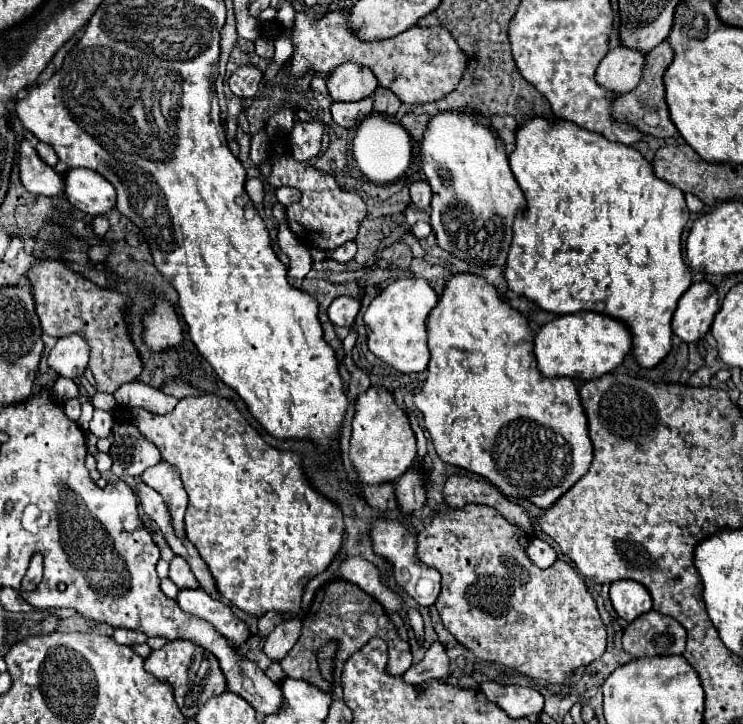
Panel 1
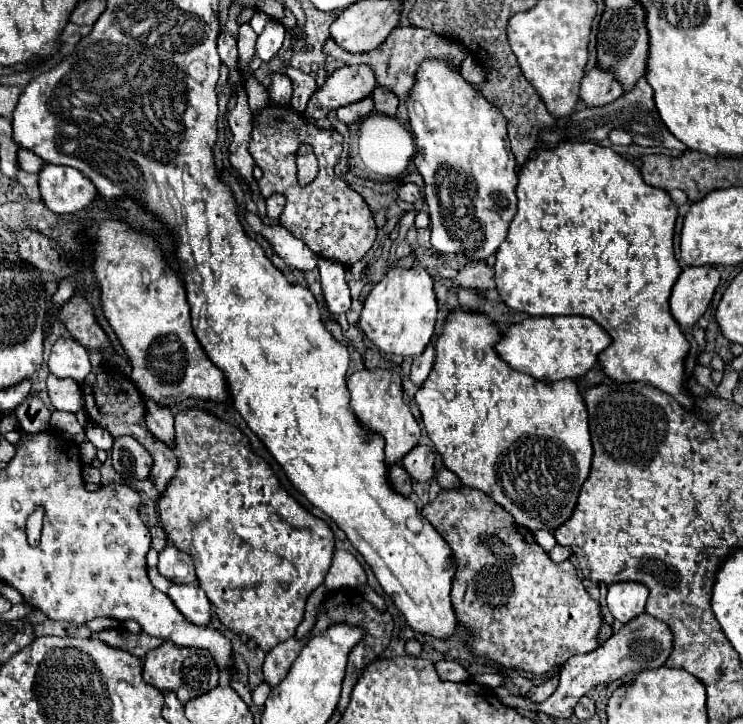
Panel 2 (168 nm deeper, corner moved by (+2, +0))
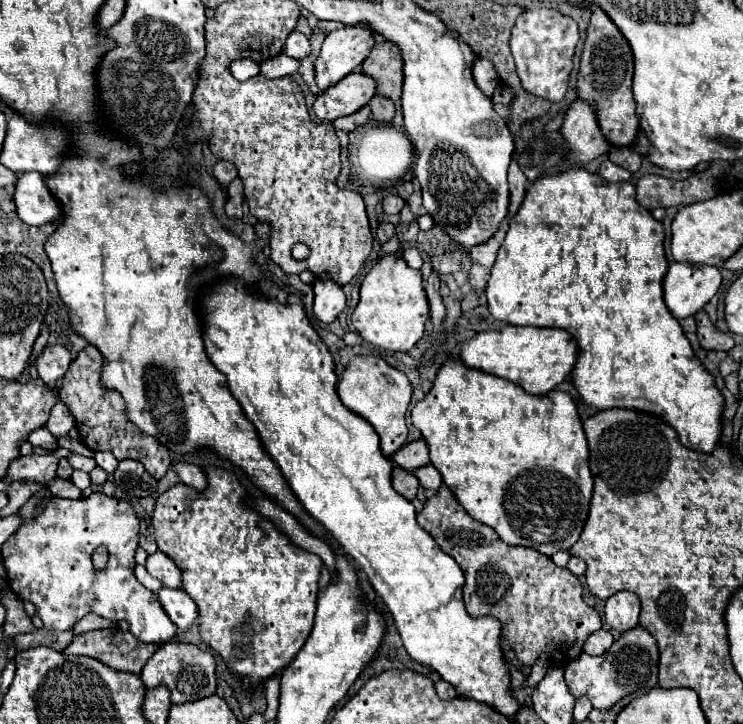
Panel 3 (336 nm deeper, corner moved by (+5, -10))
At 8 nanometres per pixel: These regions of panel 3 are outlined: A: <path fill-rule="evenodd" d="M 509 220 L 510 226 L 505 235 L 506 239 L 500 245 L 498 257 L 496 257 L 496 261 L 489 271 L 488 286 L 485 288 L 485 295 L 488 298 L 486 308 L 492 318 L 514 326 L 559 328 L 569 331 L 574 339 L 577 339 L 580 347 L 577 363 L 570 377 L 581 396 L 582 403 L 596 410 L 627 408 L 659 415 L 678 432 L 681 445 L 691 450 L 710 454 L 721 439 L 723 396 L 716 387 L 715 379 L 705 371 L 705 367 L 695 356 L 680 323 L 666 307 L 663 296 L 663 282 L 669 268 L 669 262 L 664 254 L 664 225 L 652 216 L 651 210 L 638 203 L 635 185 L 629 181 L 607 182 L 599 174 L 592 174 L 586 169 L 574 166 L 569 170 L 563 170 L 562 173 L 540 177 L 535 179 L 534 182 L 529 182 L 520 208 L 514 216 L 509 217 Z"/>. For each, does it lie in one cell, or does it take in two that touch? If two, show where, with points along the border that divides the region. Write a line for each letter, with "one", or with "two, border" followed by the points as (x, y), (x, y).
A: one

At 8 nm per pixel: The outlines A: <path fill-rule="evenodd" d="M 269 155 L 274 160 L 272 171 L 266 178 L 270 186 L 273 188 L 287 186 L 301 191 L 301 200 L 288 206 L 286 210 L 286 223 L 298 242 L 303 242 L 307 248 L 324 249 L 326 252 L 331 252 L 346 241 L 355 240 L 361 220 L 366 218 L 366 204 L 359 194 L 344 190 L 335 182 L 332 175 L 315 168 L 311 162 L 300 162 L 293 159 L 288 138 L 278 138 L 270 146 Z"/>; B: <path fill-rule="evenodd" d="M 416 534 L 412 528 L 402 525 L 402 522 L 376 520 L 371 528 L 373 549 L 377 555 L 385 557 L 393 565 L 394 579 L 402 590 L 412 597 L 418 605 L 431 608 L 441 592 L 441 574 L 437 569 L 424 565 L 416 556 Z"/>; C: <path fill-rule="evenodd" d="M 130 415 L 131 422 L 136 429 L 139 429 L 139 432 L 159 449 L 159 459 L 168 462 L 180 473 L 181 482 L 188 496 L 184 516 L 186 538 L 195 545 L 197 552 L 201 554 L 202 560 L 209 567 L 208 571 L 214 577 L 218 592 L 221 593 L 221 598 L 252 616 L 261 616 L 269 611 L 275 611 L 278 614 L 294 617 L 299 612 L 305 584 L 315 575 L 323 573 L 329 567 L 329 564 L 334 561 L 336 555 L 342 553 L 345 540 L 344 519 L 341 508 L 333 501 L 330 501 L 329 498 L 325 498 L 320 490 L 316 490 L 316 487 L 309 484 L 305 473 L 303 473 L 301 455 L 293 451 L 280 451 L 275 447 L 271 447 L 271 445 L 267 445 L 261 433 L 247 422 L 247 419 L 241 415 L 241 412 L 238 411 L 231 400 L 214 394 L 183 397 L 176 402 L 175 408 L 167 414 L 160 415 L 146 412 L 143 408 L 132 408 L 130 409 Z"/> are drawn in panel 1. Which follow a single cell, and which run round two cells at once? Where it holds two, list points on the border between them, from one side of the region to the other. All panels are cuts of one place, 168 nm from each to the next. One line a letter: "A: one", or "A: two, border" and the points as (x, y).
A: one
B: one
C: one

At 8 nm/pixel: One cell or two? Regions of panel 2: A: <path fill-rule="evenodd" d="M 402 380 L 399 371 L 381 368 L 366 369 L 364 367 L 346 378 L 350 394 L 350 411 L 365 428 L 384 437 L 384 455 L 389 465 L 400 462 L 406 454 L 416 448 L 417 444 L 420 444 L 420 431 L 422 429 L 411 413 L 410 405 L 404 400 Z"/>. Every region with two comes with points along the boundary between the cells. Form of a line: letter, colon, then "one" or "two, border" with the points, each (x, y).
A: one

